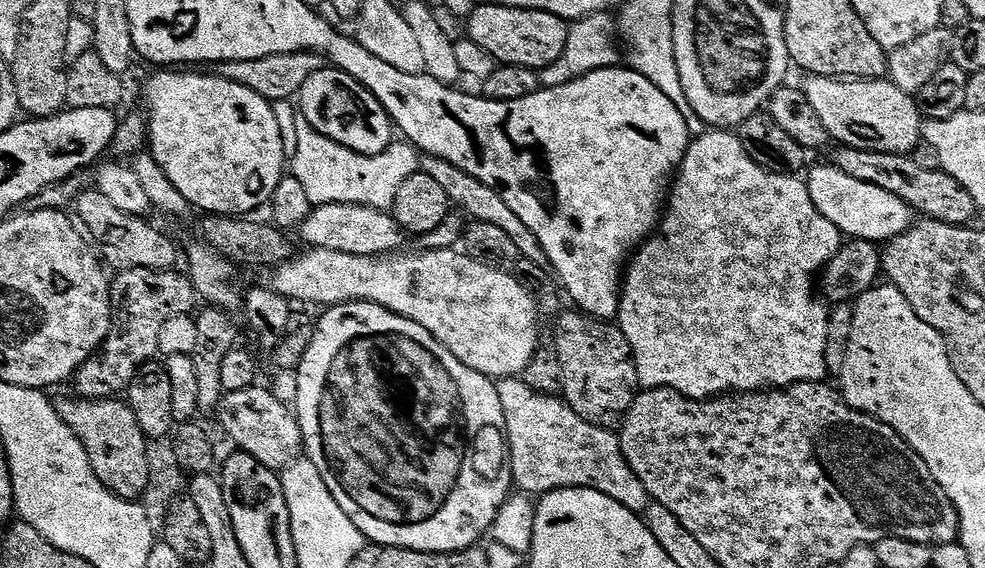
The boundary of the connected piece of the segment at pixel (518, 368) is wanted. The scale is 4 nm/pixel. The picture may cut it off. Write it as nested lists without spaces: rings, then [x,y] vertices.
[[[308,248],[279,265],[271,273],[270,286],[279,296],[290,302],[301,300],[304,304],[331,306],[367,300],[399,316],[418,322],[434,338],[442,342],[466,366],[478,370],[478,374],[489,378],[520,378],[526,366],[534,358],[540,336],[540,324],[536,304],[522,290],[511,271],[493,268],[474,258],[464,255],[463,251],[443,248],[433,252],[417,251],[417,256],[398,256],[388,254],[383,258],[359,256],[358,254],[338,254],[338,250]]]

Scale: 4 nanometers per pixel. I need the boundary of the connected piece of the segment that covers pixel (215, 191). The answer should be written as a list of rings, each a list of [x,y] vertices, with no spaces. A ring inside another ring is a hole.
[[[156,70],[152,77],[144,84],[144,104],[148,107],[146,119],[148,122],[147,147],[152,153],[154,162],[162,166],[166,178],[174,182],[178,194],[188,200],[193,209],[201,208],[201,213],[213,216],[242,216],[247,217],[255,208],[260,208],[269,203],[278,190],[278,182],[286,174],[286,157],[282,146],[282,134],[278,131],[278,122],[274,119],[273,101],[262,98],[262,94],[254,94],[254,90],[246,90],[246,86],[238,86],[238,82],[230,82],[226,78],[209,74],[204,70]]]

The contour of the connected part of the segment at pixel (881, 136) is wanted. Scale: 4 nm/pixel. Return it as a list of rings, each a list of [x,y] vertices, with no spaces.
[[[809,75],[802,89],[837,145],[886,154],[912,154],[922,140],[922,113],[917,97],[898,90],[891,80]]]

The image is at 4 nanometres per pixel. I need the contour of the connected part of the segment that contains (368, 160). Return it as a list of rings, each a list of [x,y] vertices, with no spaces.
[[[297,115],[298,150],[290,158],[291,175],[302,182],[314,206],[321,204],[357,204],[371,208],[391,209],[398,190],[410,174],[420,171],[421,153],[407,142],[394,142],[382,154],[358,154],[346,146],[338,146],[330,138],[318,134],[306,118]]]

